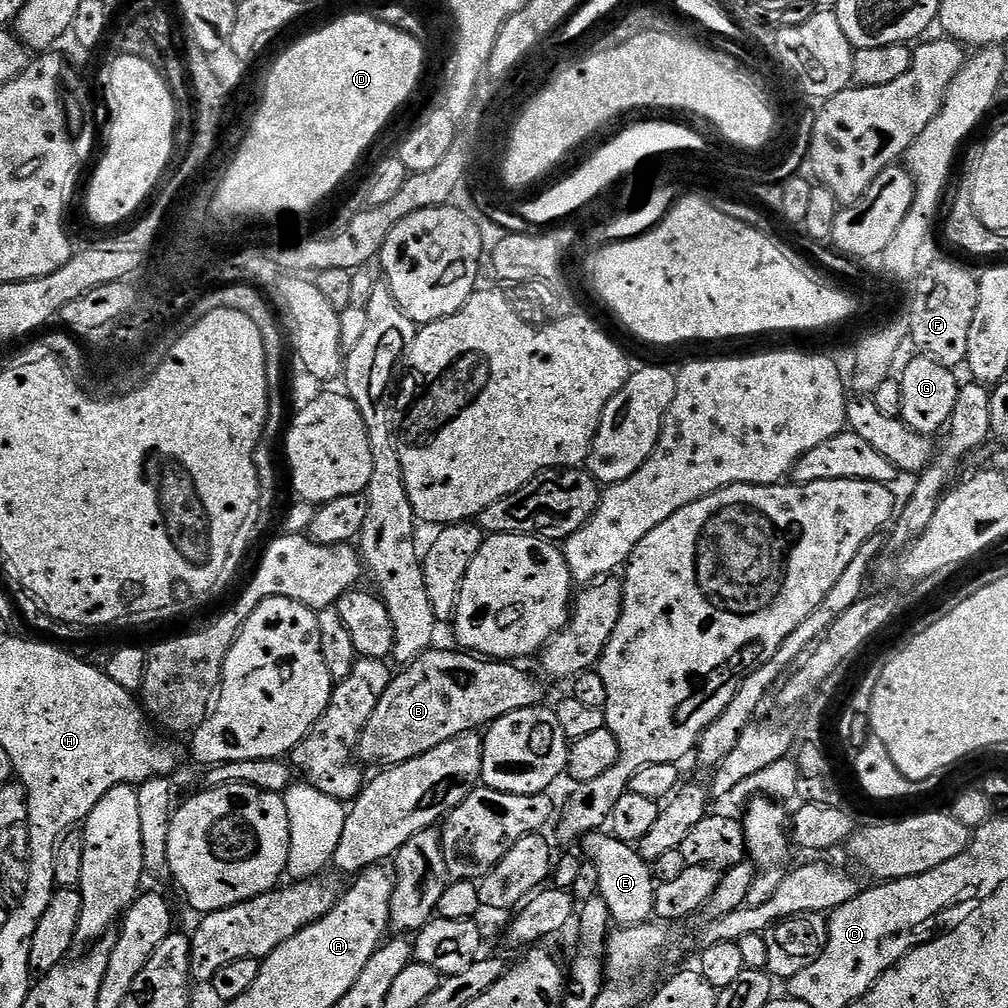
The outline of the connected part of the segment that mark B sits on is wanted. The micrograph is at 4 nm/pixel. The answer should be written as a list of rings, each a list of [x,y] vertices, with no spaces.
[[[429,650],[421,654],[413,664],[403,665],[393,675],[390,686],[382,694],[382,698],[378,702],[378,706],[374,706],[374,714],[370,714],[370,722],[366,722],[366,726],[360,735],[360,747],[358,749],[358,760],[361,765],[380,764],[381,769],[393,768],[396,764],[406,762],[410,758],[418,758],[422,754],[426,754],[426,750],[434,750],[434,746],[442,746],[442,742],[450,742],[450,738],[458,738],[463,736],[465,732],[476,732],[477,730],[487,729],[488,725],[494,723],[498,718],[502,718],[506,714],[510,714],[514,710],[526,710],[527,708],[538,708],[545,703],[544,688],[527,672],[526,669],[520,668],[519,663],[509,662],[506,660],[493,660],[491,658],[481,658],[475,654],[469,654],[464,650],[455,650],[456,652],[436,652],[437,650]]]

